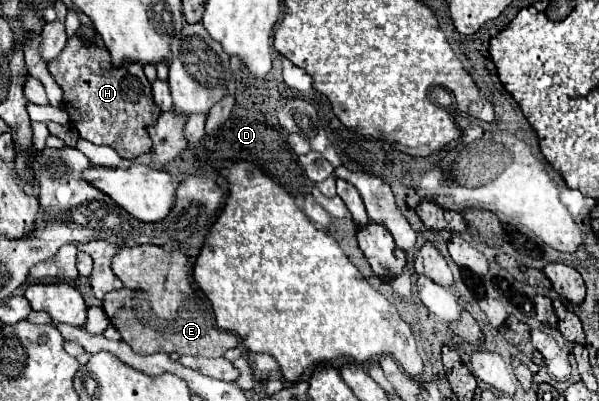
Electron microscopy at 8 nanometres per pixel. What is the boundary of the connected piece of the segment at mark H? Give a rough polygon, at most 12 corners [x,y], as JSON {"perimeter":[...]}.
{"perimeter":[[99,38],[49,62],[69,120],[121,158],[151,150],[161,110],[141,64]]}

